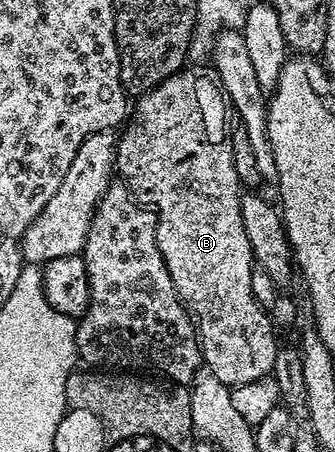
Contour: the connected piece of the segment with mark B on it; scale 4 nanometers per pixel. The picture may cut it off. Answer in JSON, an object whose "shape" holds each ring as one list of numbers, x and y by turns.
{"shape":[[181,70,176,72,170,78,163,80,158,86,154,86,143,93,137,99,140,100,137,104,135,101,134,120,136,116,136,120,140,124,134,125,133,128,125,127,123,129,123,132,125,131,124,136,122,132,116,147,115,167,118,169,119,175,120,172,124,175,121,177,123,183,128,185,129,192,136,197,141,205,151,206,158,217,156,241,162,250,162,258,166,262,166,270,170,270,170,278,174,282,176,292,180,299,183,300,185,308,194,317,194,323,200,338,200,355,207,371,214,378,218,378,218,382,229,386,249,384,250,382,258,382,259,380,271,377,278,347,275,332,277,329,274,327,274,321,269,309,262,307,258,302,258,298,254,298,254,289,250,287,254,257,250,250,250,238,246,236,246,226,242,222,242,206,240,205,242,185,238,178,238,170,234,166,234,150,232,149,232,130,234,124,233,121,228,121,230,105,225,97,224,89,220,87,219,83,211,75,208,75,208,77,203,76,200,72,188,71]]}

